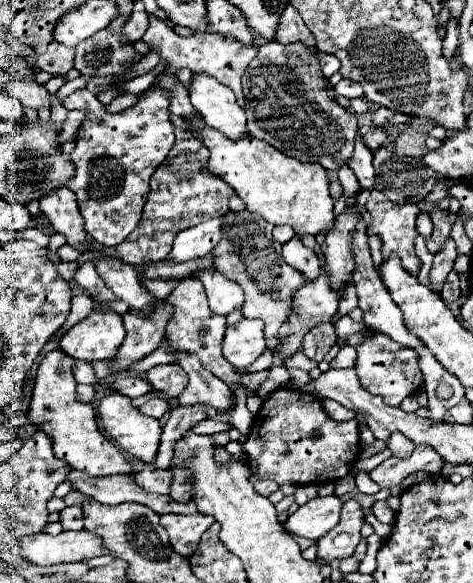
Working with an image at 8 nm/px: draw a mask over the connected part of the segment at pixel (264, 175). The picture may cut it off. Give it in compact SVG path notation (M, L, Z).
M189 116L185 120L193 136L199 138L211 152L207 160L209 172L225 180L245 202L247 210L261 214L275 226L289 224L297 236L327 232L333 226L333 198L329 194L329 178L323 166L303 164L257 138L231 140L225 134L209 128L201 118Z

